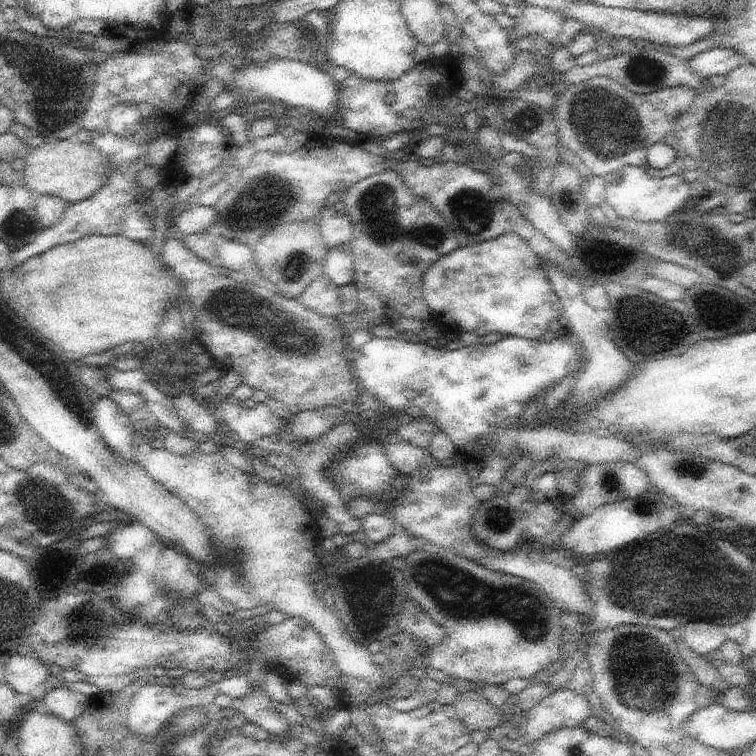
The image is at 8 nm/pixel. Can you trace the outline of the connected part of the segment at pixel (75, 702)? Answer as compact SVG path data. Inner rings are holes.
M65 687L53 689L42 700L48 713L72 723L89 706L89 698Z

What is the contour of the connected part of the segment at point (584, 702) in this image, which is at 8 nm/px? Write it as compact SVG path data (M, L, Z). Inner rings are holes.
M568 688L556 690L527 712L522 726L526 743L534 746L550 732L581 727L592 715L591 706L586 694L577 694Z

